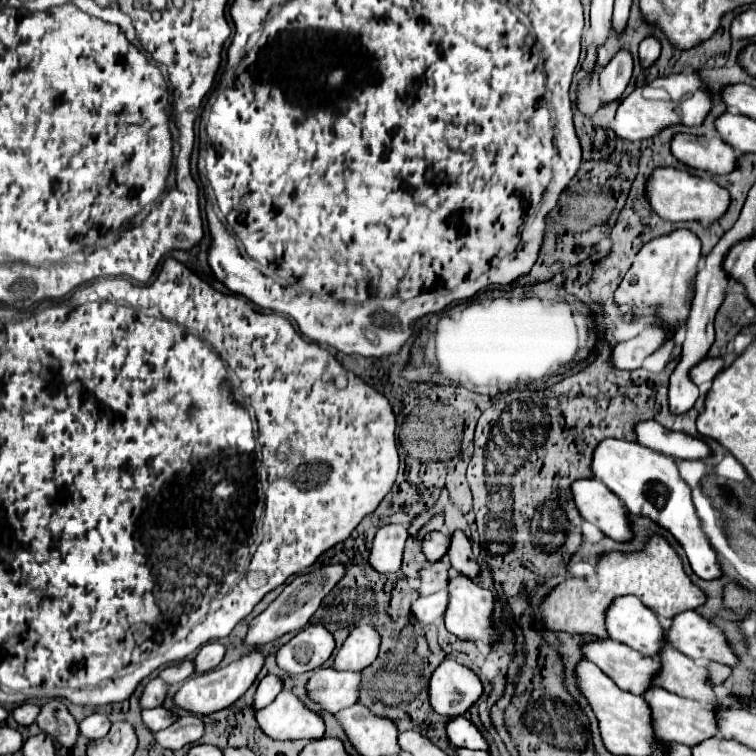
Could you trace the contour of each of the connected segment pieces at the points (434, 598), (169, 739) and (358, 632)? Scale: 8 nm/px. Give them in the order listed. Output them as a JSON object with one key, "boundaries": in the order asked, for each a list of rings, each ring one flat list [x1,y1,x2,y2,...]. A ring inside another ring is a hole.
{"boundaries":[[[438,591,434,595,428,597,420,597,414,605,412,605,412,617,416,617,422,625,434,623,438,619,444,617,448,607,448,593,446,591]],[[184,715,178,719,178,723,170,725,168,729,162,729,156,733,158,745,166,749,182,749,184,745,194,745,202,739,204,721,198,715]],[[360,625,348,635,332,667,336,671,362,671,378,657,378,649,380,633,372,625]]]}

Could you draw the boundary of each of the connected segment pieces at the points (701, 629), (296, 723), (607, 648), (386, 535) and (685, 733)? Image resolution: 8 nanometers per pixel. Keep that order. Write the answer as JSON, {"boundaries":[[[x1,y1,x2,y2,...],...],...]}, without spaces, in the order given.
{"boundaries":[[[684,611,682,615,676,615,666,637,672,647,690,659,706,659,728,667,738,665,738,657,724,631,698,611]],[[282,691,274,703,256,713,262,731,276,741,322,739,324,721,320,713,308,709,294,693]],[[612,639,586,643,582,649,588,661,598,665,618,687,634,695,644,695,662,669,660,659,638,655,638,651]],[[384,525,378,529,370,553,370,565,378,573,396,573,402,565,406,539,408,531,404,525]],[[654,687,654,691,648,691,644,699,650,703,650,709,654,711,654,729,666,741,694,747,710,737,716,737,718,733,718,713,702,703,694,703,692,699,682,699,662,687]]]}

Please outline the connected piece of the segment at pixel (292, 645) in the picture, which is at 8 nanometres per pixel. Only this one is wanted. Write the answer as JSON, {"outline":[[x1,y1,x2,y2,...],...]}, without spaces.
{"outline":[[308,625,280,647,276,655,278,667,290,675,318,669,332,655,334,645,334,637,328,629,322,625]]}

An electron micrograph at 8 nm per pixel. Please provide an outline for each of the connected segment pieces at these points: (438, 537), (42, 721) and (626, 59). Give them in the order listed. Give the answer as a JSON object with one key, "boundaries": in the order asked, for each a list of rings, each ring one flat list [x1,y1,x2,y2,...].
{"boundaries":[[[432,533,428,541,422,543,422,549,424,549,424,555,428,561,440,561,446,553,448,553,448,547,450,547,450,535,448,533]],[[50,699,42,707,36,723,46,735,54,737,62,747,72,747,80,735,76,719,70,715,70,711,60,699]],[[620,51,602,71,600,71,600,89,604,93,604,103,618,101,632,77,632,55,628,51]]]}

